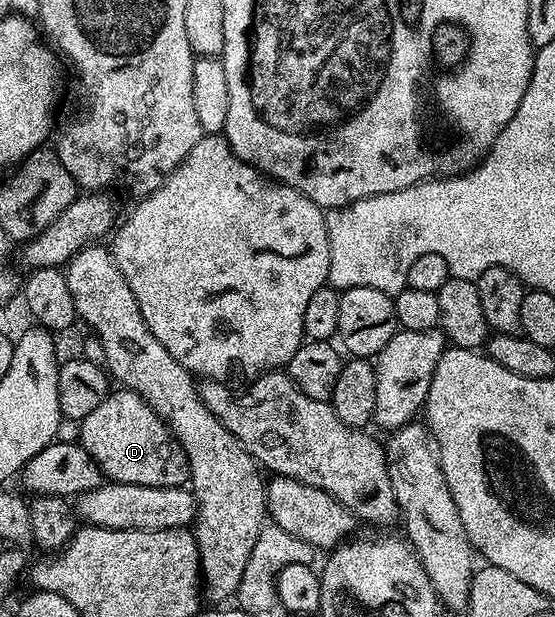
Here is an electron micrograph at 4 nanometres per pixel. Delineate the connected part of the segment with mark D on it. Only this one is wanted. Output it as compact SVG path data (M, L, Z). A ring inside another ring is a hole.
M127 389L116 390L110 390L105 399L99 401L99 405L95 405L95 409L91 409L91 413L87 413L85 419L80 420L81 439L79 443L85 448L85 454L97 464L106 480L111 481L113 476L117 475L112 481L114 483L124 483L126 479L133 479L131 485L147 485L148 487L180 484L186 478L187 471L168 428L160 417L133 392Z

